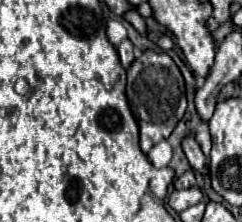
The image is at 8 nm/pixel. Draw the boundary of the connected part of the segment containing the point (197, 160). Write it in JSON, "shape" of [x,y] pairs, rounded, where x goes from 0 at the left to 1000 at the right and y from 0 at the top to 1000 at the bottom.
{"shape":[[[764,613],[756,640],[748,640],[748,658],[756,658],[756,685],[764,685],[781,739],[789,739],[814,775],[847,784],[847,775],[855,775],[855,712],[839,703],[839,685],[831,685],[814,631],[806,631],[798,613]]]}

